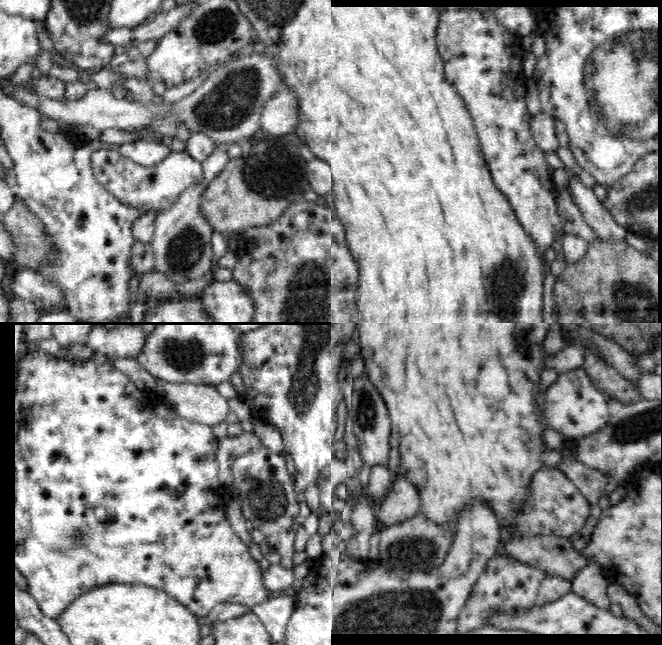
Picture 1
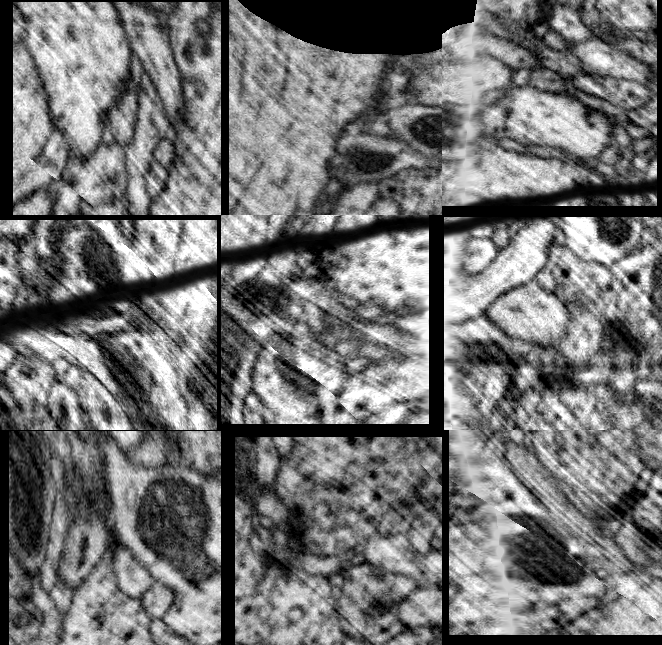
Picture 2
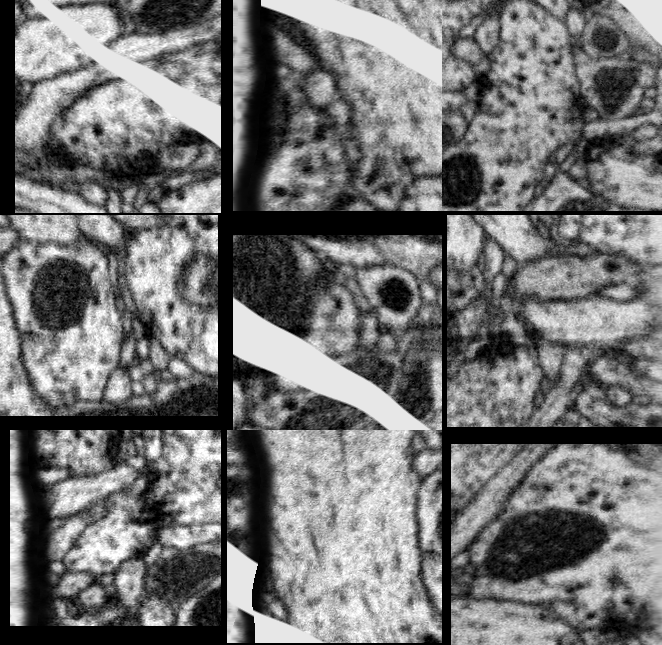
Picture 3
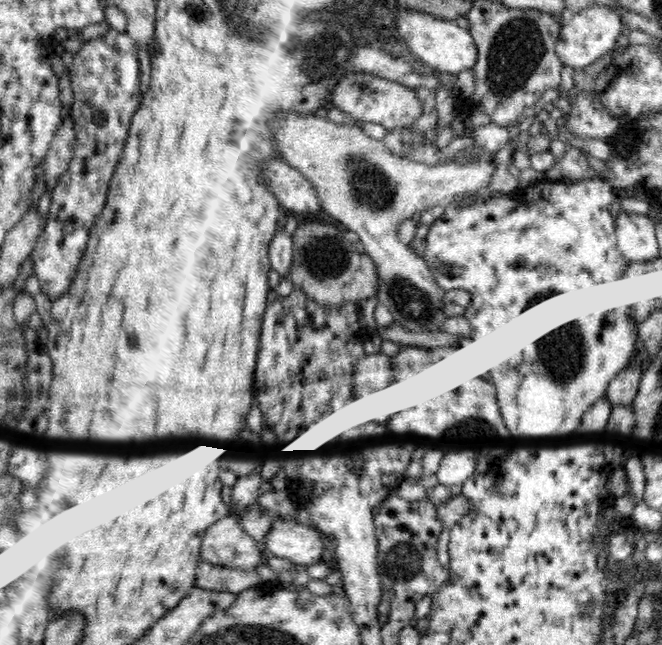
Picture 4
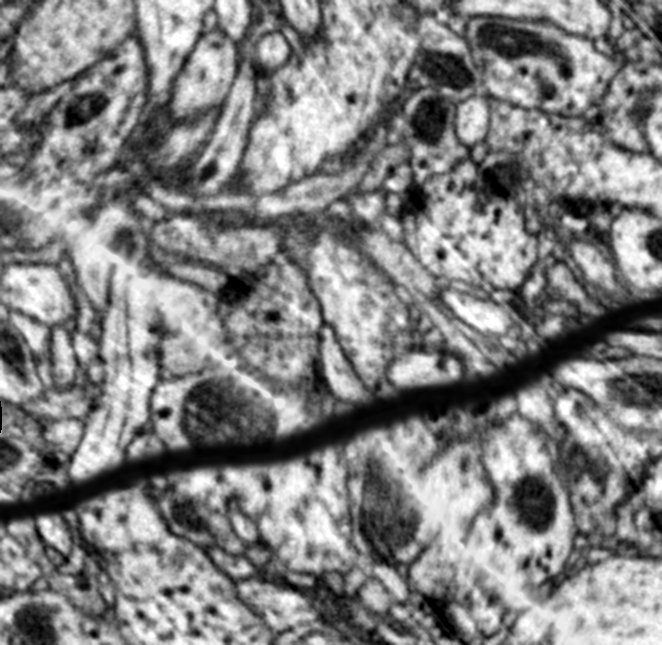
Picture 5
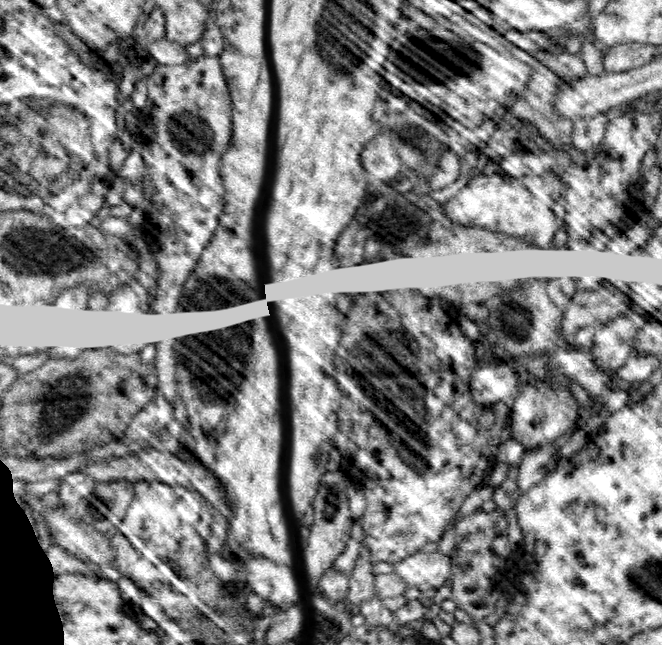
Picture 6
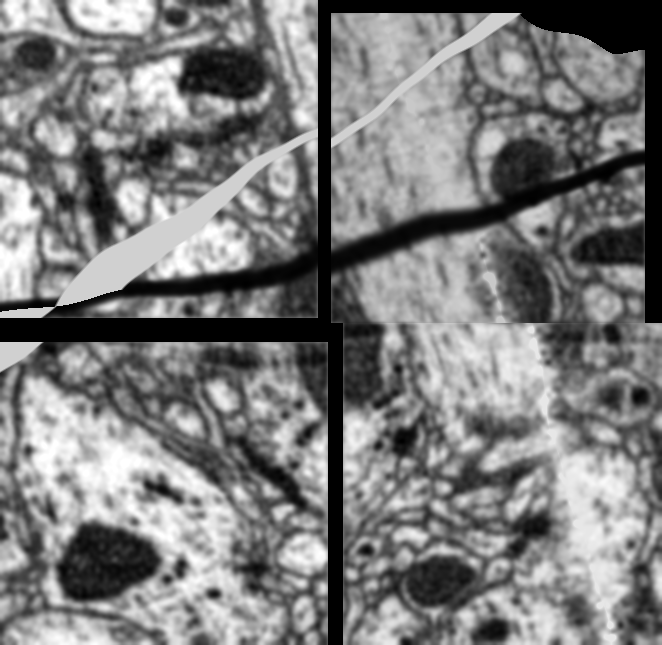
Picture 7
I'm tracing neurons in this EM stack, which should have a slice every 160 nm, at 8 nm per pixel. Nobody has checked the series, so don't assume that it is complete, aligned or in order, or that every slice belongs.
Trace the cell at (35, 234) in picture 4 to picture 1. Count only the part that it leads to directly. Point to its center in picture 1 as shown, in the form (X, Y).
(597, 217)

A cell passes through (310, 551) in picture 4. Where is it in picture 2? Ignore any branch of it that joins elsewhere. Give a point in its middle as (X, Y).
(426, 607)

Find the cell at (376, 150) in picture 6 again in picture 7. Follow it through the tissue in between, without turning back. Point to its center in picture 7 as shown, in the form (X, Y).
(282, 175)

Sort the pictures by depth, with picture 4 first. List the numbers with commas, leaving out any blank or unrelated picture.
4, 1, 6, 7, 3, 2, 5

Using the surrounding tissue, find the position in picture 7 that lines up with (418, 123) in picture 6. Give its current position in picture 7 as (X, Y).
(257, 135)

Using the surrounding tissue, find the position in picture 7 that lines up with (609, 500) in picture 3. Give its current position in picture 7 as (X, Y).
(181, 519)

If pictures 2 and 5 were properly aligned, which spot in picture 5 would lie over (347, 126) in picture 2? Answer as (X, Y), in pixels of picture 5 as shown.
(441, 26)

